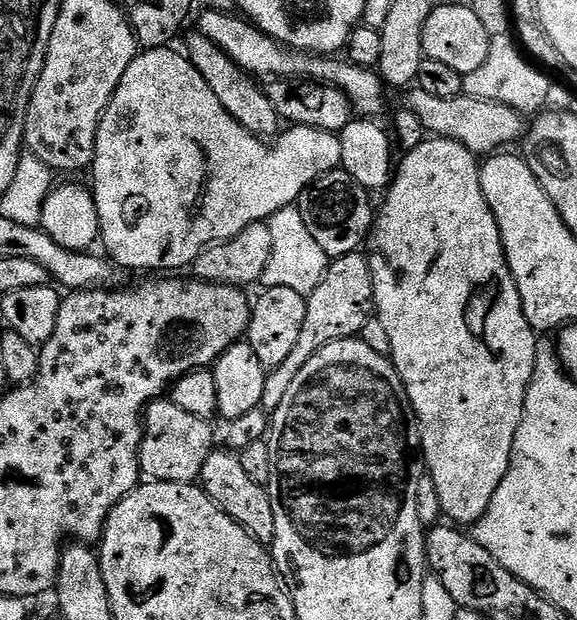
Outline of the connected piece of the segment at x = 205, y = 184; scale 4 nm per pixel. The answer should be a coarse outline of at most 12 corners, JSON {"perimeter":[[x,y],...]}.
{"perimeter":[[169,47],[127,65],[91,190],[118,268],[177,273],[338,170],[268,147]]}

